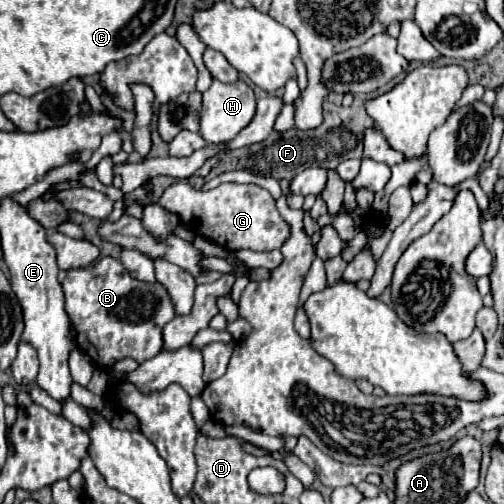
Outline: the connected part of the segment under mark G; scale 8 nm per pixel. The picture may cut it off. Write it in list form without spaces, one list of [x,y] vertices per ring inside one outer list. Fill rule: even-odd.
[[[177,182],[169,186],[161,198],[155,202],[167,212],[173,212],[185,228],[197,232],[199,236],[219,244],[225,250],[275,250],[281,248],[289,236],[289,226],[275,208],[273,196],[257,184],[219,184],[213,190],[197,190],[187,182]]]

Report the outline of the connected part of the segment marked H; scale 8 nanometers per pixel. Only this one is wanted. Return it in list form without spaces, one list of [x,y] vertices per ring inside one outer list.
[[[213,80],[209,90],[203,92],[203,110],[201,110],[201,126],[199,134],[205,138],[207,144],[219,144],[225,140],[233,140],[249,120],[253,120],[253,112],[257,106],[255,92],[249,84],[243,80],[237,80],[233,84],[221,84],[219,80]]]

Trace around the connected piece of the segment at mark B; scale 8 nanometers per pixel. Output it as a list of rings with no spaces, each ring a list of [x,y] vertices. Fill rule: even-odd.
[[[101,258],[93,266],[69,270],[63,292],[77,346],[89,354],[99,368],[109,368],[119,358],[147,360],[157,356],[163,346],[161,330],[175,318],[167,290],[159,282],[147,284],[131,278],[115,258]]]

